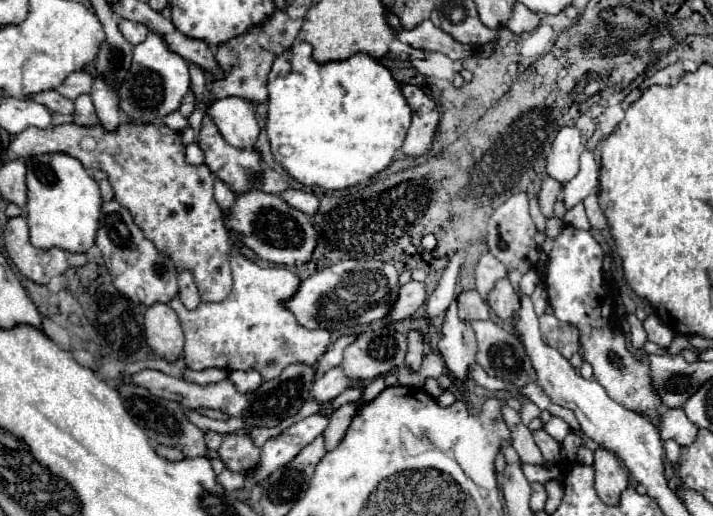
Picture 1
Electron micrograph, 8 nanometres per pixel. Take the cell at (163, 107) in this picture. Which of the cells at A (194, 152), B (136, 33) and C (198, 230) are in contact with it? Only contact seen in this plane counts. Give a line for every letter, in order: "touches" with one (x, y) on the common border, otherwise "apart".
A: apart
B: touches (144, 40)
C: touches (142, 122)

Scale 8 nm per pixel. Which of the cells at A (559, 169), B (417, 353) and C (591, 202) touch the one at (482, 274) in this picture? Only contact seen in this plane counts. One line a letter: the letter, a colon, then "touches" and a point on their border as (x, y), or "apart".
A: apart
B: apart
C: apart

